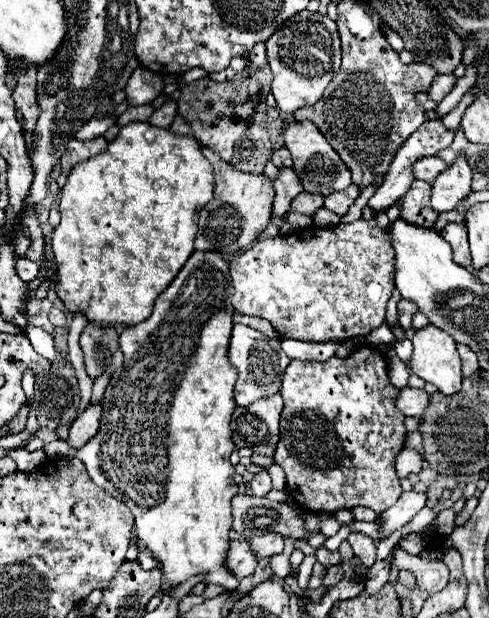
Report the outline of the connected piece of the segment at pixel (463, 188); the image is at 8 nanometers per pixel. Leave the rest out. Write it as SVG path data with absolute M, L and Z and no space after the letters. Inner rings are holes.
M465 152L457 154L457 160L449 164L433 182L431 206L433 210L451 212L455 204L471 192L471 166Z

